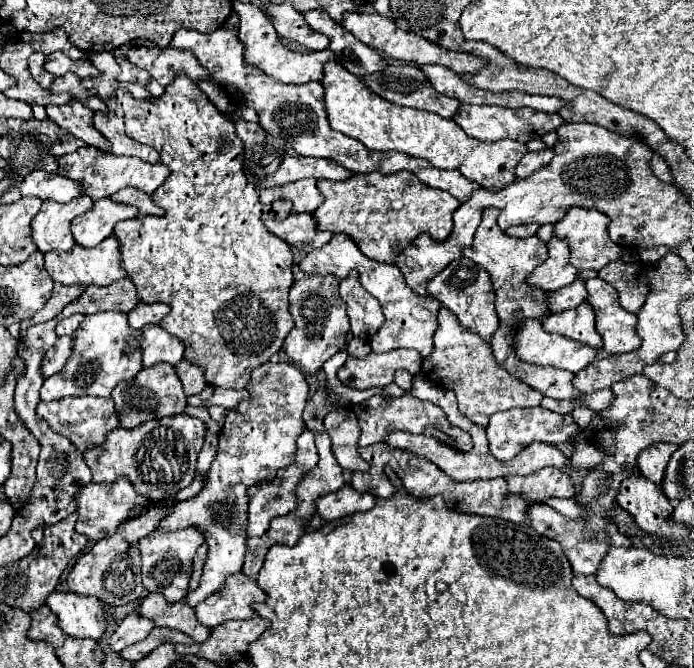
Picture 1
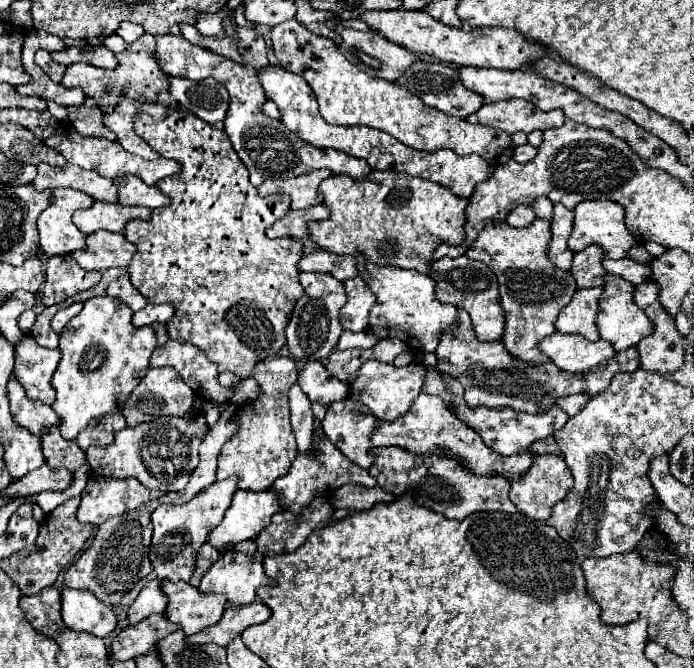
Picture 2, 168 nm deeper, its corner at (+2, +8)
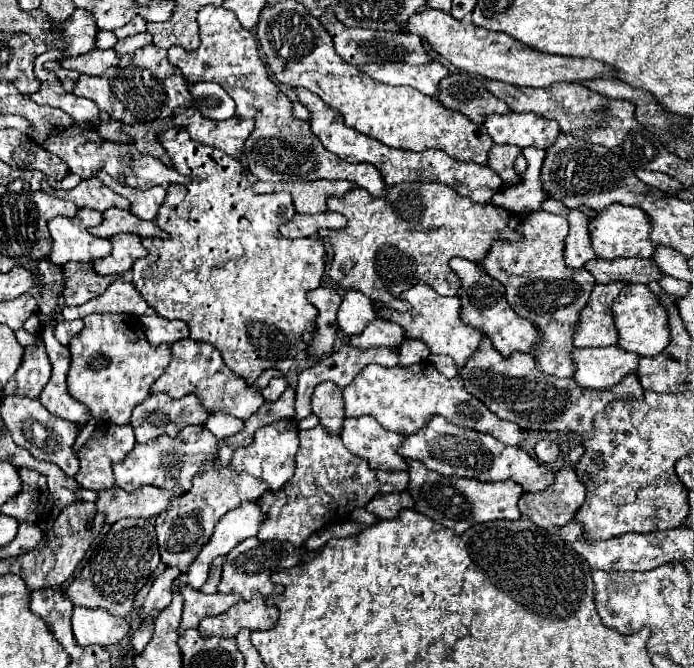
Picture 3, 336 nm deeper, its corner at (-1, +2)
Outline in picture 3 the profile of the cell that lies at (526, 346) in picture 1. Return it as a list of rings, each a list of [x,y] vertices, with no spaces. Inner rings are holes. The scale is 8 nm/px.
[[[620,346],[608,348],[576,348],[574,380],[592,390],[616,386],[624,376],[638,372],[640,356]]]

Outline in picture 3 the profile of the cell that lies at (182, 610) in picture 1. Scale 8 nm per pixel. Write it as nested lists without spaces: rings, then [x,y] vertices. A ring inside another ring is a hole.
[[[182,586],[180,588],[182,596],[184,596],[184,614],[182,614],[182,622],[180,622],[180,632],[188,630],[188,628],[198,628],[200,620],[206,616],[218,616],[222,612],[226,612],[230,606],[234,606],[240,596],[238,594],[204,594],[200,590],[194,590],[192,586]]]

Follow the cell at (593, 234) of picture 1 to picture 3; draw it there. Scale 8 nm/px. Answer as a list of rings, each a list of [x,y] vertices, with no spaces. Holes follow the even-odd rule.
[[[612,204],[608,210],[602,210],[598,218],[590,218],[590,236],[592,246],[596,254],[604,260],[614,258],[650,258],[656,250],[654,242],[650,240],[652,222],[648,220],[648,214],[636,206],[624,206],[624,204]]]

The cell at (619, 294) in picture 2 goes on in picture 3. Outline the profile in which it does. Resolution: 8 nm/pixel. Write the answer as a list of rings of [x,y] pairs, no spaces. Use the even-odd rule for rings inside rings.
[[[628,284],[620,296],[612,304],[614,324],[620,334],[618,344],[628,352],[636,352],[640,356],[656,356],[670,344],[670,328],[668,328],[668,310],[658,300],[656,294],[648,290],[644,284]]]

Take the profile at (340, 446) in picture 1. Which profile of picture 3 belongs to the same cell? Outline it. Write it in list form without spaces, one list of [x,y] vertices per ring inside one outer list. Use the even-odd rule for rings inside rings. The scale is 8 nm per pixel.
[[[372,416],[346,418],[340,438],[352,454],[368,458],[368,462],[372,462],[372,466],[376,468],[408,470],[406,460],[398,454],[398,448],[402,446],[406,436],[386,430]]]

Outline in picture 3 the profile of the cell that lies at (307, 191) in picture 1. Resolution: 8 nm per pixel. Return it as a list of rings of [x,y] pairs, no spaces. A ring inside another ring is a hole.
[[[314,180],[314,182],[294,182],[294,184],[274,184],[274,182],[254,182],[256,194],[268,192],[290,192],[294,196],[294,206],[300,214],[320,214],[326,212],[326,200],[330,196],[342,198],[354,188],[348,180]]]

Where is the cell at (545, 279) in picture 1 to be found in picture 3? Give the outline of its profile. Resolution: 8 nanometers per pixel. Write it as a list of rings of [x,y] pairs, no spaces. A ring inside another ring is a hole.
[[[546,198],[542,202],[542,210],[563,216],[570,224],[570,234],[566,238],[566,252],[564,252],[568,266],[582,268],[588,260],[596,258],[596,252],[592,250],[592,242],[588,234],[588,224],[590,224],[588,216],[584,216],[580,210],[566,208],[560,200],[554,200],[554,198]]]

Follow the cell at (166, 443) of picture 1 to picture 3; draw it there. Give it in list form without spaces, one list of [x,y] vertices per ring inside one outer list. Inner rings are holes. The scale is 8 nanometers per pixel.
[[[188,426],[176,438],[158,436],[148,440],[146,444],[136,444],[134,450],[118,464],[114,464],[116,484],[132,492],[144,484],[158,488],[176,488],[180,486],[184,492],[192,486],[192,478],[200,474],[206,456],[210,456],[218,446],[218,438],[206,426]]]

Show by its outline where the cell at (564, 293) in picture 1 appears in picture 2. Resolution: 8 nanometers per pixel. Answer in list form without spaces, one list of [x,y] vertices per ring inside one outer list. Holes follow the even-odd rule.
[[[589,246],[581,252],[577,252],[573,260],[581,260],[581,264],[571,266],[571,274],[577,282],[577,288],[595,288],[595,286],[603,284],[605,270],[601,266],[601,260],[603,260],[601,248]]]

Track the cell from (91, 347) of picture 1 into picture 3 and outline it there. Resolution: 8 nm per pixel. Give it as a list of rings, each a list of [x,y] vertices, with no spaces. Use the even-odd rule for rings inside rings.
[[[126,314],[86,316],[84,330],[68,348],[72,354],[72,366],[68,372],[70,394],[88,406],[92,418],[120,426],[130,424],[132,410],[148,398],[152,382],[164,372],[172,358],[168,346],[148,346],[138,318]]]

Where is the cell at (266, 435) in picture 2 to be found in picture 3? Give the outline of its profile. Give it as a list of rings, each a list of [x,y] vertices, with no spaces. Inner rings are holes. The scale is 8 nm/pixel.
[[[292,420],[276,422],[272,426],[264,426],[254,434],[254,442],[246,448],[236,448],[234,458],[230,462],[232,470],[248,472],[260,480],[264,480],[270,490],[280,490],[294,474],[294,456],[298,450],[298,426]]]

